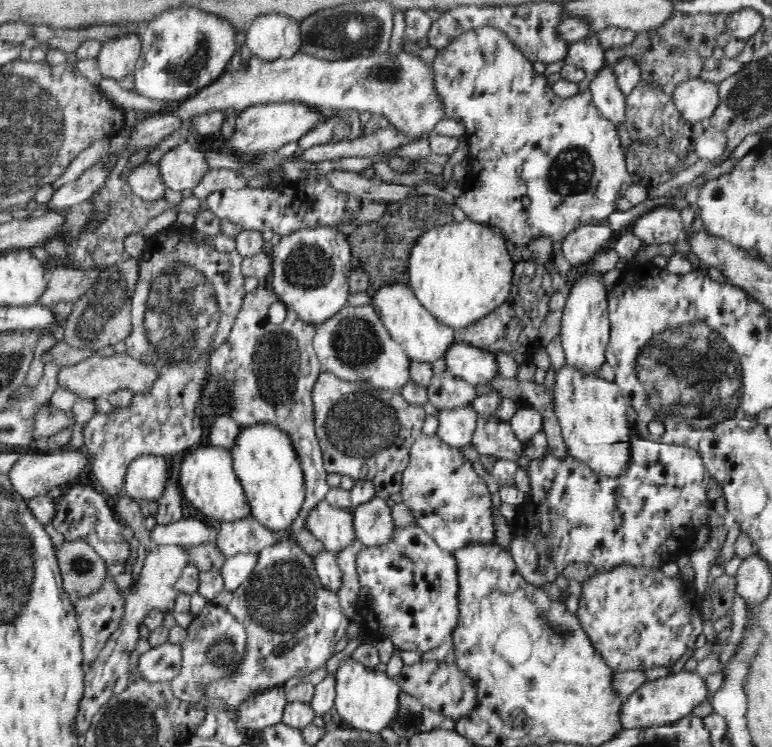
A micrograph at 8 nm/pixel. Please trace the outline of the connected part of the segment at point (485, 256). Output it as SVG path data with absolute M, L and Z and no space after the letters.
M453 219L445 225L436 226L414 244L410 254L410 265L407 268L410 285L420 303L438 320L454 330L461 331L473 322L482 320L492 314L496 308L508 300L514 281L515 262L510 257L506 240L492 228L476 224L470 220L456 222Z

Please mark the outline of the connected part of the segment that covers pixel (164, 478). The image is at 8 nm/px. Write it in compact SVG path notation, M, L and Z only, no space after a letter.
M144 454L129 464L124 494L137 501L159 502L168 485L168 465L165 456Z

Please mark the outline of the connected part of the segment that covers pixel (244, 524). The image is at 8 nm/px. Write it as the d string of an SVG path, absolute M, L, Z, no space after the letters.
M250 514L235 521L221 523L220 529L218 530L216 546L226 555L226 558L238 553L253 552L260 554L263 548L276 544L276 541L279 540L281 535L282 534L274 534L267 530L267 528L264 528L259 522L256 522L254 517Z

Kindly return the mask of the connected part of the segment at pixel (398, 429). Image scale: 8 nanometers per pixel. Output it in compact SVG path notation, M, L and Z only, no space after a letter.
M321 372L316 382L316 386L314 386L314 392L312 392L312 400L314 407L314 423L316 423L316 436L318 437L318 442L323 454L323 465L328 471L328 474L345 474L346 476L350 476L355 482L368 481L368 483L371 483L375 487L377 497L384 500L389 499L392 494L401 492L402 487L405 484L404 472L406 472L408 464L410 464L410 450L414 442L416 442L420 436L420 429L422 428L422 424L424 424L424 420L428 418L426 410L424 410L422 406L410 404L401 393L390 392L389 390L379 390L370 386L368 383L346 382L331 372Z

